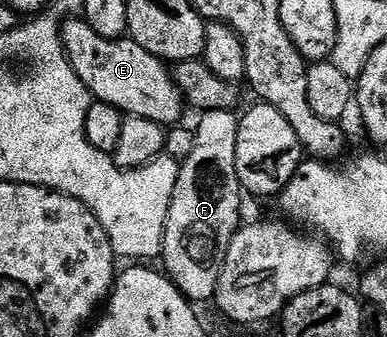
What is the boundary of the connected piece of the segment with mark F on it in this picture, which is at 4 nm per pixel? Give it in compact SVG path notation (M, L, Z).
M206 110L199 115L200 123L195 123L194 149L190 156L180 163L178 184L174 184L174 196L170 200L170 212L166 216L164 229L163 269L172 283L193 304L211 303L216 296L220 269L226 260L230 240L242 225L240 219L240 198L242 191L236 167L236 145L238 144L239 117L230 110Z

